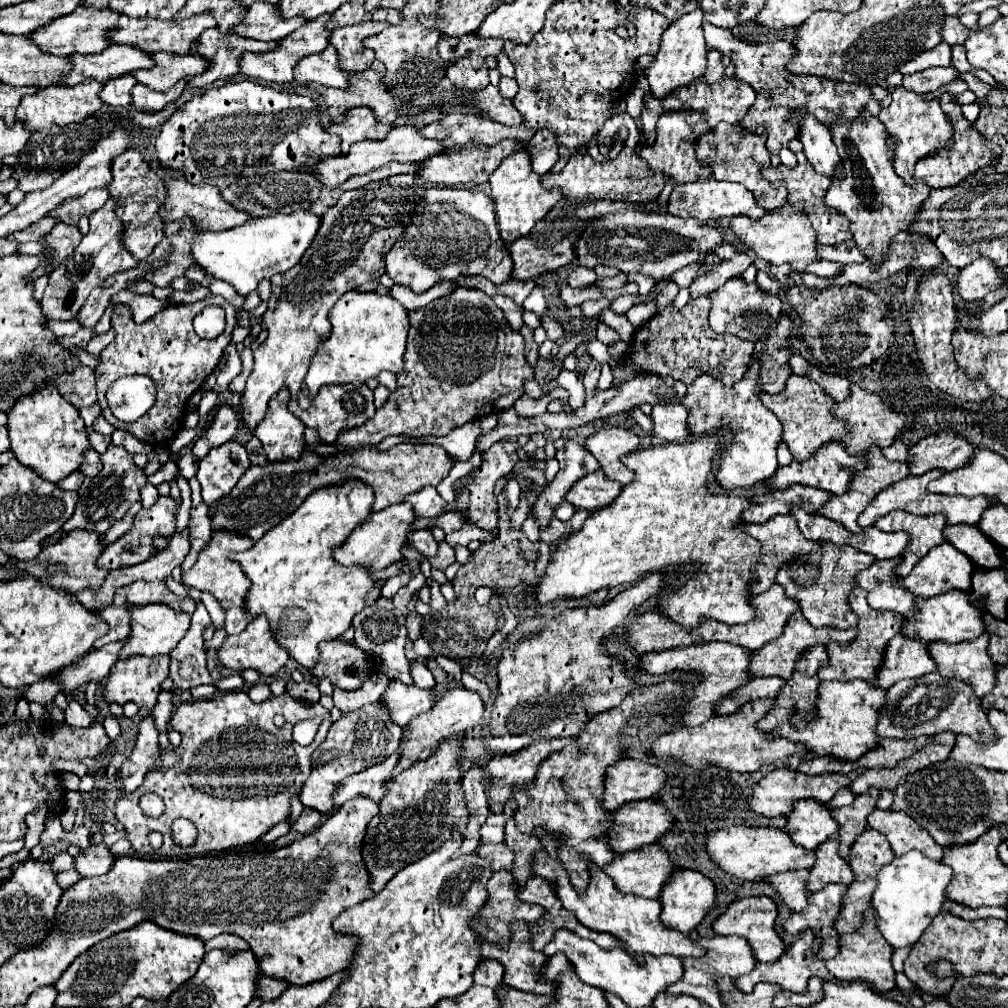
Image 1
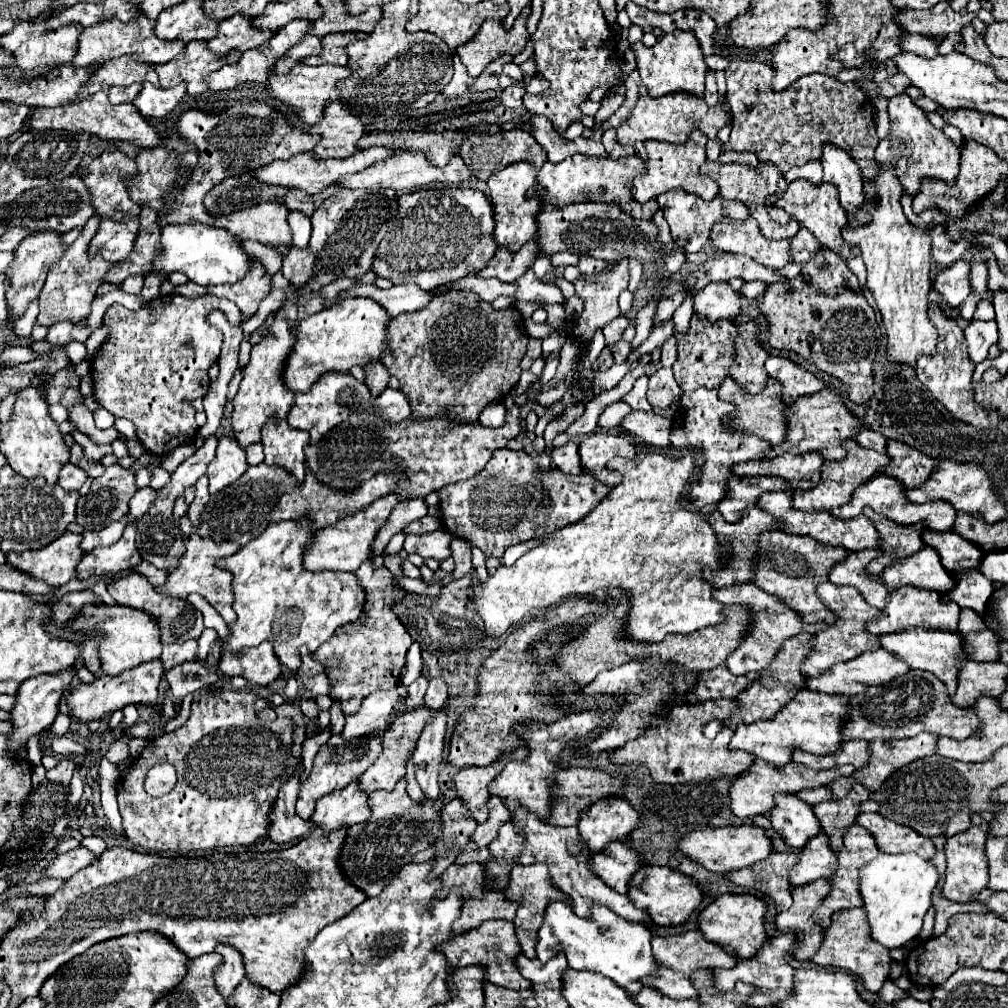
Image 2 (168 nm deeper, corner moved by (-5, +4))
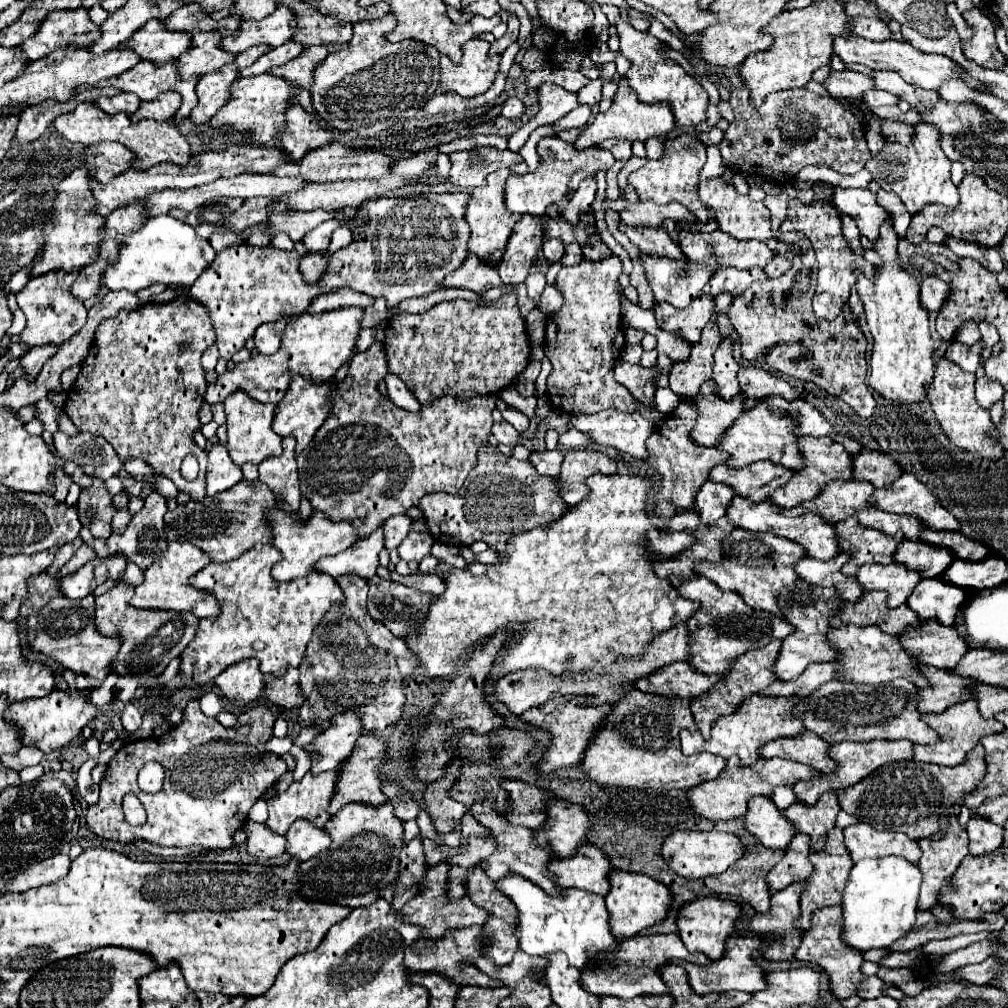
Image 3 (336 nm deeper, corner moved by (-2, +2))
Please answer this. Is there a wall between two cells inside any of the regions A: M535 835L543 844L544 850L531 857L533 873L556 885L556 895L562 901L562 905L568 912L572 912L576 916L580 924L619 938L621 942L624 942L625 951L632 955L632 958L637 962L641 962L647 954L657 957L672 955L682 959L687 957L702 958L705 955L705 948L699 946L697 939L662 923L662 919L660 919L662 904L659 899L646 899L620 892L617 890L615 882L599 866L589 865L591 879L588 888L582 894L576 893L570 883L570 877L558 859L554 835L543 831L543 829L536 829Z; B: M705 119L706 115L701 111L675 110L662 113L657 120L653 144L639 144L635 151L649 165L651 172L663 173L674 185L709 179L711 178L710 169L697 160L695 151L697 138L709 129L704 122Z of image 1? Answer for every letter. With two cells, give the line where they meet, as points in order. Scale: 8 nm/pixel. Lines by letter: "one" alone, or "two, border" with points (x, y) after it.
A: one
B: one

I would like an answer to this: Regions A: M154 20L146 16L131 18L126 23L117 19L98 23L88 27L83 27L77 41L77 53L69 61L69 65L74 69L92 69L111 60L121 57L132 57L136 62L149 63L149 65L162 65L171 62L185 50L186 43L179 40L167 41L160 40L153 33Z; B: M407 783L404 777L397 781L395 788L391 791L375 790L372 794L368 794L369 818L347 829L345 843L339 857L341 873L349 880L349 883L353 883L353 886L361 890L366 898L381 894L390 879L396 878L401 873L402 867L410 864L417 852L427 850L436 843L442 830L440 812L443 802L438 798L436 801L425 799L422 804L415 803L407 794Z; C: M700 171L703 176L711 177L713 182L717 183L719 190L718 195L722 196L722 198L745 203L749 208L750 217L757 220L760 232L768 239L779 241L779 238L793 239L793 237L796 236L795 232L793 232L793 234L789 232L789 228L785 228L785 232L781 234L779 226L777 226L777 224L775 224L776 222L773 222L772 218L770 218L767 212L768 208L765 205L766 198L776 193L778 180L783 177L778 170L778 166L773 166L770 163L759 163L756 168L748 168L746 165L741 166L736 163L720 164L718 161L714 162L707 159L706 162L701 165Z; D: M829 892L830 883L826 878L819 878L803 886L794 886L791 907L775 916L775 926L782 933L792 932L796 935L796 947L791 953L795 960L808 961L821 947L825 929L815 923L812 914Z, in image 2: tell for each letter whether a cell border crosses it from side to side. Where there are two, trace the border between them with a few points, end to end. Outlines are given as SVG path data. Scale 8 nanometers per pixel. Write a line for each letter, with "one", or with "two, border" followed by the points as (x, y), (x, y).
A: one
B: one
C: one
D: one

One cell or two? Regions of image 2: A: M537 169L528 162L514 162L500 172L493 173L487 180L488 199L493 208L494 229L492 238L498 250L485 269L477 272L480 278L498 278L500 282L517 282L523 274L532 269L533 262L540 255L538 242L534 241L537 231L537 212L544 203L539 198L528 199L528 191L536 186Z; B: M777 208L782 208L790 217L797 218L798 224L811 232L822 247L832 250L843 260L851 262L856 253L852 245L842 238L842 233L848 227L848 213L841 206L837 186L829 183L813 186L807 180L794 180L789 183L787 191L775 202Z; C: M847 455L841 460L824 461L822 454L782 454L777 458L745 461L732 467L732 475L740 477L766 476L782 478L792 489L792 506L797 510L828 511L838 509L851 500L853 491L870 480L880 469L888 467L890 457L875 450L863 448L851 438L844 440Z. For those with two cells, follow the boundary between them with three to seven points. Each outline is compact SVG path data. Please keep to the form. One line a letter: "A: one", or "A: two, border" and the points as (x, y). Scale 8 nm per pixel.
A: two, border (533, 239), (531, 238), (517, 251), (511, 251), (504, 246), (498, 247)
B: one
C: two, border (824, 461), (820, 468), (820, 480), (814, 486), (809, 489), (794, 489), (792, 491)

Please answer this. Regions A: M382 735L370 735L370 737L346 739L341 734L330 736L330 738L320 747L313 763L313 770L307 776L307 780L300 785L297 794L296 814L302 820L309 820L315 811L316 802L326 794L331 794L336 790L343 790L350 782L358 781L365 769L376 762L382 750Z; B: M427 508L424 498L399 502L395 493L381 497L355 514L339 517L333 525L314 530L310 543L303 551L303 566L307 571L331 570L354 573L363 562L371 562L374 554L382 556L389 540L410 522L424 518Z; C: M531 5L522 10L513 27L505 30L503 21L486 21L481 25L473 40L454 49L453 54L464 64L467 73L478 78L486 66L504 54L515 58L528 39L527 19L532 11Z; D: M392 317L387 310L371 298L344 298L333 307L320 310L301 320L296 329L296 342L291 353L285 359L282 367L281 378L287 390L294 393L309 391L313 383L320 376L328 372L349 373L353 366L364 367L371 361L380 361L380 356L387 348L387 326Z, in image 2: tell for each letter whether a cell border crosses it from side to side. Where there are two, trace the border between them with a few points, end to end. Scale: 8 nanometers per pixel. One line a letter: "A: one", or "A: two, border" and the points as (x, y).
A: one
B: two, border (398, 501), (371, 543), (371, 550), (374, 553)
C: one
D: one

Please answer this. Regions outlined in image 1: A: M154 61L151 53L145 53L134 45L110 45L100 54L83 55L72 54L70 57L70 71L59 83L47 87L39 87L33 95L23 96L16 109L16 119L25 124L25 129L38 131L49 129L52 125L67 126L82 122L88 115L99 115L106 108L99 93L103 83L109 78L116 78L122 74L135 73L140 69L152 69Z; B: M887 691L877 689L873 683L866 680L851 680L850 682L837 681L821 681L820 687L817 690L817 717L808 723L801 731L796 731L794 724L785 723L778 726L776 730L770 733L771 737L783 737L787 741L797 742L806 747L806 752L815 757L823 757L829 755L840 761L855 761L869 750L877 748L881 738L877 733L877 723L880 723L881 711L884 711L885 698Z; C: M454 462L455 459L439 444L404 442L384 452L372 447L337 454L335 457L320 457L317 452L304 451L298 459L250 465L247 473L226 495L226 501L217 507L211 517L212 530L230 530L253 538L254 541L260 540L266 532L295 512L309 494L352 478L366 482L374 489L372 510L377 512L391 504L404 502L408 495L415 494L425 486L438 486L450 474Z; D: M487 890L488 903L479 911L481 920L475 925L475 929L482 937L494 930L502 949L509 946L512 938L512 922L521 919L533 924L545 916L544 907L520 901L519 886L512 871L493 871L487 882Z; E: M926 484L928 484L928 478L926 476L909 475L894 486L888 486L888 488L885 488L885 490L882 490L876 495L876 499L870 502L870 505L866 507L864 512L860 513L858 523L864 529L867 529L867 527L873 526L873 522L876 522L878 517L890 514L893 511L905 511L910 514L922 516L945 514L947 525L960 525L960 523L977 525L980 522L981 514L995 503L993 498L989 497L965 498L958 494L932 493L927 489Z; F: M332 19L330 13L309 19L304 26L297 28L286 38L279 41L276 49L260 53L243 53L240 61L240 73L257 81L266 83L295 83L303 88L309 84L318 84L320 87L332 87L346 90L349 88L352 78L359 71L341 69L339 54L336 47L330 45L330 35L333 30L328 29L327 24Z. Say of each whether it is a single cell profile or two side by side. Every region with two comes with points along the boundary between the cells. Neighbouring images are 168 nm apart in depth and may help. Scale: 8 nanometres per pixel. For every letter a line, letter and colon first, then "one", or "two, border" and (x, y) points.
A: two, border (58, 83), (73, 85), (85, 79), (98, 80), (102, 83)
B: one
C: one
D: one
E: one
F: two, border (329, 45), (316, 53), (303, 57), (294, 66), (294, 81)

